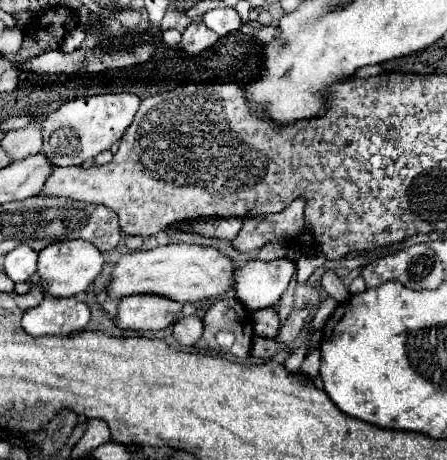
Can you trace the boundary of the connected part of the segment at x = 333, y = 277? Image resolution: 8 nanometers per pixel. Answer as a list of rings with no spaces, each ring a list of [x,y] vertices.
[[[327,271],[321,278],[321,284],[330,297],[337,302],[343,302],[349,296],[349,292],[334,271]]]

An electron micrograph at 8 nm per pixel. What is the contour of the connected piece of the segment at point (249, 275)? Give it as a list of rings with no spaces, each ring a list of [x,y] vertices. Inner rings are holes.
[[[279,258],[279,260],[273,260],[273,262],[247,260],[241,266],[237,266],[237,274],[233,274],[233,292],[235,292],[235,298],[241,304],[247,304],[247,308],[251,312],[269,308],[269,306],[273,306],[281,298],[281,294],[285,292],[289,280],[293,278],[293,272],[295,272],[293,260],[289,260],[289,258]]]

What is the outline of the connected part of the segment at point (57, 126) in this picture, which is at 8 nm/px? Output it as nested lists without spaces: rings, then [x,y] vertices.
[[[117,93],[89,96],[63,104],[43,122],[43,152],[57,166],[79,166],[99,152],[109,150],[127,132],[133,116],[141,104],[135,94]]]

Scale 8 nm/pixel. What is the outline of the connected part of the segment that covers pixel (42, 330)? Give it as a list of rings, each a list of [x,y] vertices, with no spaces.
[[[45,298],[21,316],[21,328],[31,336],[71,334],[87,326],[91,310],[75,298]]]

